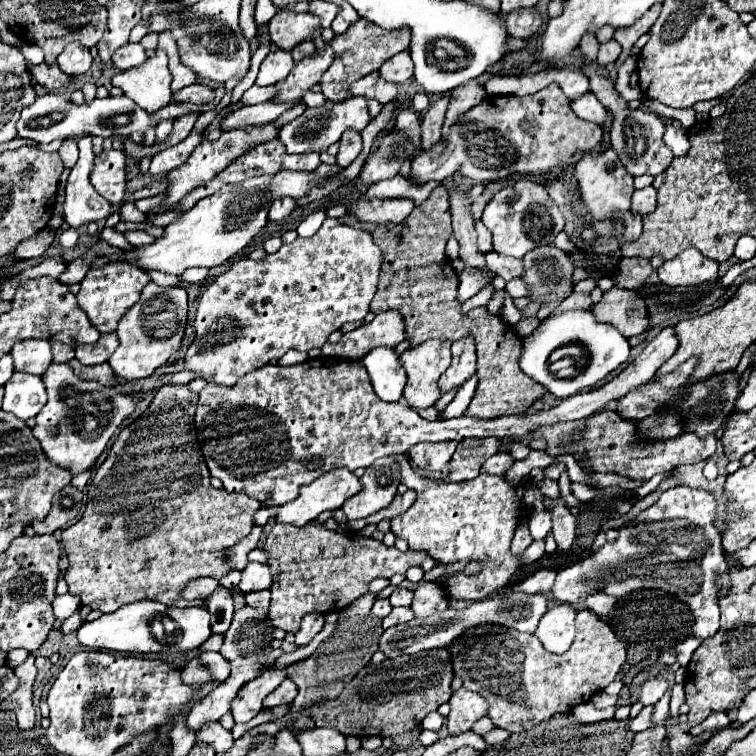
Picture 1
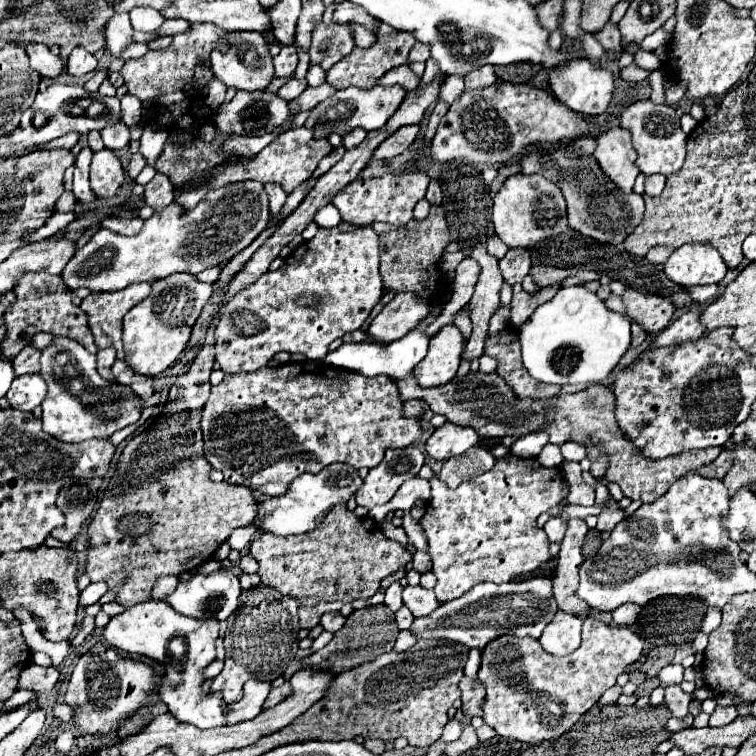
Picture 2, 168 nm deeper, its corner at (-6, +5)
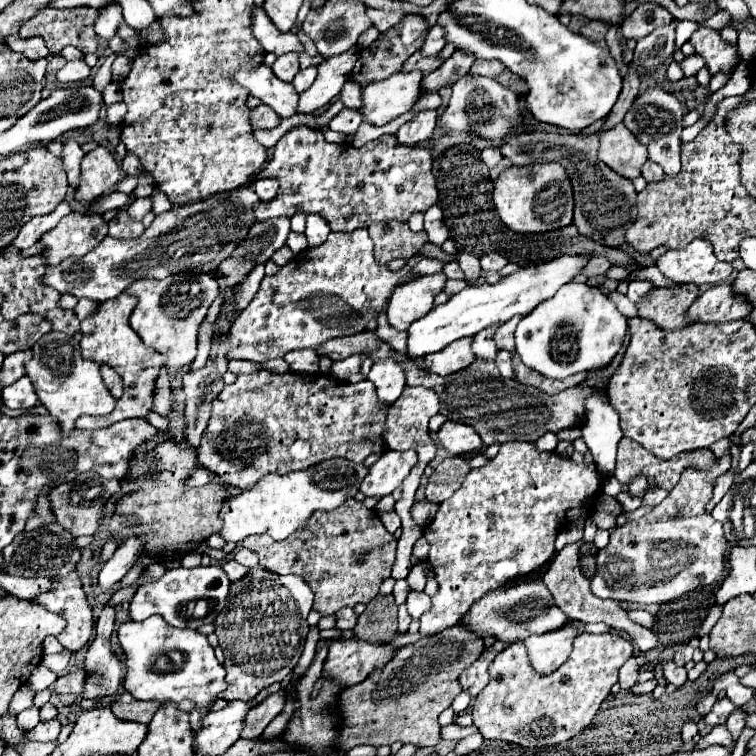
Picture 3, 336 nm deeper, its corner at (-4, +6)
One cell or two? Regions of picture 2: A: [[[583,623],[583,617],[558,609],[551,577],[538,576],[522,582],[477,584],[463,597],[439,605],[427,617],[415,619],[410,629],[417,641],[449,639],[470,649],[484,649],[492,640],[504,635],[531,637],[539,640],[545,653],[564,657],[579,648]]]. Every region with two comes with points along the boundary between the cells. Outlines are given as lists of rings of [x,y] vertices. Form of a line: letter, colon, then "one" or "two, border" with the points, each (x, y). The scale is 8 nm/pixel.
A: two, border (558, 609), (553, 618), (543, 628), (539, 639)

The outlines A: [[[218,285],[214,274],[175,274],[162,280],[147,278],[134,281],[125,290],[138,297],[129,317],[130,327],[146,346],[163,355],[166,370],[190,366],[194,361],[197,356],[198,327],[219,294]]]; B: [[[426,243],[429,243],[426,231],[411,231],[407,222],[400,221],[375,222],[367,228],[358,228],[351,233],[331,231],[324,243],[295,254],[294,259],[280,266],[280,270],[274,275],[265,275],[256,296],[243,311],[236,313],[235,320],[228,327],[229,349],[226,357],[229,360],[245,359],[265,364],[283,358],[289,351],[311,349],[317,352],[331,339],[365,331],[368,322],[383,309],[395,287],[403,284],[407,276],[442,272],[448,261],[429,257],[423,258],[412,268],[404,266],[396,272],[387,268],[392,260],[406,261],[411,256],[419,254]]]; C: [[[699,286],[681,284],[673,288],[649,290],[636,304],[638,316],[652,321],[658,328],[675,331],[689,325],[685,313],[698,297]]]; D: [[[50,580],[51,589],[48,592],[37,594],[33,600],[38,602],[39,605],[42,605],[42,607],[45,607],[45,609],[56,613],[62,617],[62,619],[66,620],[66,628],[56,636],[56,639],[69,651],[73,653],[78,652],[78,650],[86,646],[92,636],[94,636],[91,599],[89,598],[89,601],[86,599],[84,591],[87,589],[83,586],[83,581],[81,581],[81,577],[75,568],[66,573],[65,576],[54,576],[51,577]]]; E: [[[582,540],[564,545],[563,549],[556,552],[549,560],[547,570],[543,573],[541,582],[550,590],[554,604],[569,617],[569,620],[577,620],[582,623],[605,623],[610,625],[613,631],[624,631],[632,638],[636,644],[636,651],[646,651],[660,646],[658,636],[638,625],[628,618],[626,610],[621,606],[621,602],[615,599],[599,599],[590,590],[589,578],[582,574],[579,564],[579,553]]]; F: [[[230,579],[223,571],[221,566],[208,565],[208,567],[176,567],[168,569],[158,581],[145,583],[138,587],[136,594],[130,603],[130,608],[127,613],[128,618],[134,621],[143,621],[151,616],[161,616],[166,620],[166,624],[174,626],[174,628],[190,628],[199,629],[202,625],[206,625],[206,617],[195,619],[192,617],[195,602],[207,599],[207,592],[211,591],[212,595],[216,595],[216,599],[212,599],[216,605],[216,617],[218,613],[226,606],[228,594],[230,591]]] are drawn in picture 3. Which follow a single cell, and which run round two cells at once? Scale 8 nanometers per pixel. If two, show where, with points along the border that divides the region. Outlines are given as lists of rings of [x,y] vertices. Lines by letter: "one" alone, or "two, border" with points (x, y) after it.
A: one
B: two, border (367, 228), (372, 242), (374, 259), (380, 265), (386, 266)
C: one
D: one
E: one
F: one

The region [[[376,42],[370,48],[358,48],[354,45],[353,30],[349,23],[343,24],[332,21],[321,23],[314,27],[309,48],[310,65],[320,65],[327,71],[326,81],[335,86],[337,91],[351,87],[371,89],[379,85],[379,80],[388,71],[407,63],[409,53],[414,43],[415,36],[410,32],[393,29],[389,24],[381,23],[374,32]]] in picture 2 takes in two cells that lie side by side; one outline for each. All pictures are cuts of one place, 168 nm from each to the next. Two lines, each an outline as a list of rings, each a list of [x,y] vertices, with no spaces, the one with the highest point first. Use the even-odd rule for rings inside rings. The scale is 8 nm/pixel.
[[[332,21],[318,24],[311,36],[310,65],[320,65],[324,71],[330,70],[354,48],[353,30],[349,23]]]
[[[381,23],[374,33],[377,39],[373,43],[373,46],[366,49],[355,47],[352,49],[351,54],[348,54],[347,57],[337,62],[335,66],[332,66],[330,70],[327,70],[326,81],[330,85],[335,86],[337,91],[351,87],[363,89],[374,88],[374,86],[379,85],[379,80],[384,74],[387,74],[392,68],[407,63],[409,53],[412,51],[414,43],[417,42],[415,36],[410,32],[393,29],[392,26],[384,23]]]

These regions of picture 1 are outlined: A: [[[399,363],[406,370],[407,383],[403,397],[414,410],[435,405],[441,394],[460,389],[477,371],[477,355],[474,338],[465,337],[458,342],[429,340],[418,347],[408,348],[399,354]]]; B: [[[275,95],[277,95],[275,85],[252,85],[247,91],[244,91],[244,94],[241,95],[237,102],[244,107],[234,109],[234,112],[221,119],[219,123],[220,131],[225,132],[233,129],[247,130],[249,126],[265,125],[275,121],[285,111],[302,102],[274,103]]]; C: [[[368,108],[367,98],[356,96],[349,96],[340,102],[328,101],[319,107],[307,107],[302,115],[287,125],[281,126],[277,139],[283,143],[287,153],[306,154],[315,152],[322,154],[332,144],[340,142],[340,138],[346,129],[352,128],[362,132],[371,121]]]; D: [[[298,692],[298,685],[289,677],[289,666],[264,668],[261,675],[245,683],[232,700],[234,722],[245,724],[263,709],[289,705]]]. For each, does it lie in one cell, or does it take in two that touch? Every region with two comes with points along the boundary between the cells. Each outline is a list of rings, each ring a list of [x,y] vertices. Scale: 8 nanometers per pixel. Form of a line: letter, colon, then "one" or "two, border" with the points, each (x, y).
A: two, border (452, 344), (450, 346), (450, 363), (437, 380), (437, 387), (441, 393)
B: two, border (272, 100), (258, 103), (244, 106)
C: one
D: two, border (288, 676), (263, 699), (262, 706), (264, 708)

